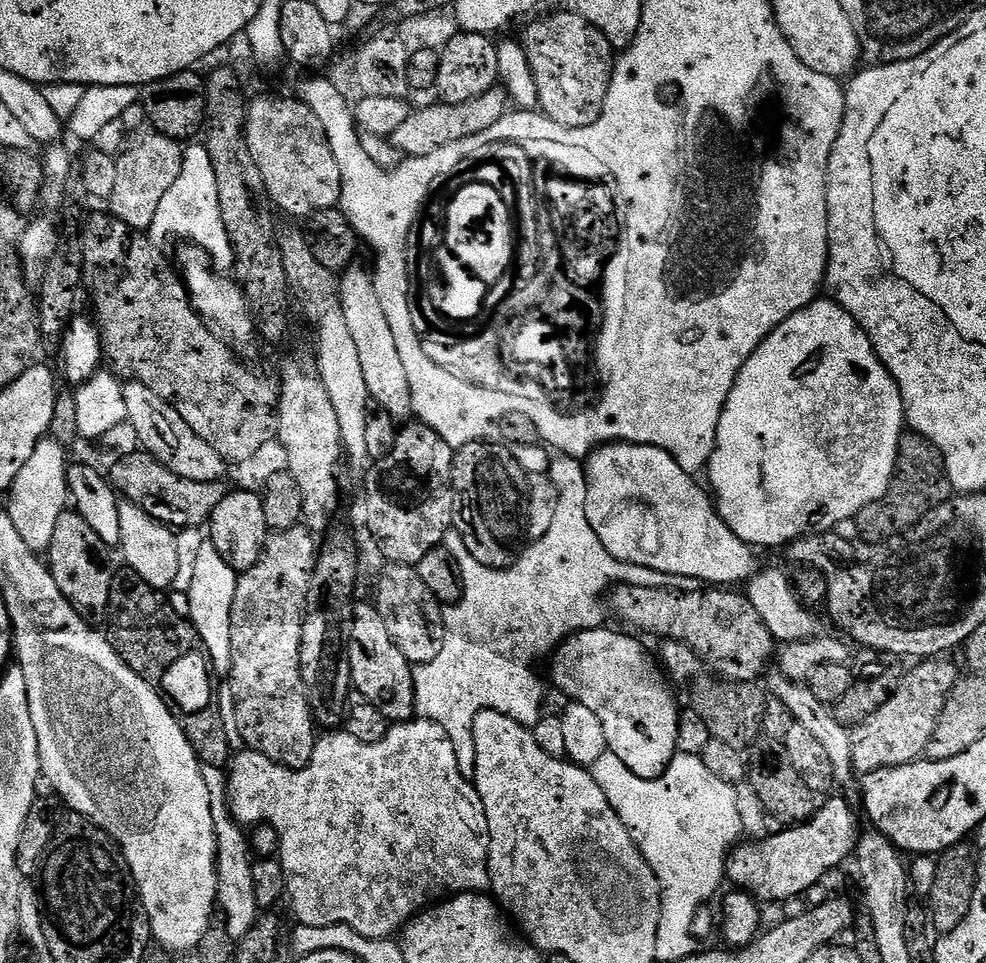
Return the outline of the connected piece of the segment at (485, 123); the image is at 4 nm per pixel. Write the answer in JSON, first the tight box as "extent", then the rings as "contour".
{"extent":[390,86,510,157],"contour":[[[500,86],[486,90],[486,94],[478,94],[478,98],[470,98],[470,102],[435,103],[428,104],[425,108],[417,107],[410,114],[410,118],[406,118],[406,122],[402,122],[398,130],[394,130],[390,138],[391,144],[403,152],[405,157],[434,154],[434,150],[442,146],[450,146],[450,142],[458,142],[460,138],[482,134],[482,130],[490,130],[494,122],[498,122],[510,111],[508,93]]]}

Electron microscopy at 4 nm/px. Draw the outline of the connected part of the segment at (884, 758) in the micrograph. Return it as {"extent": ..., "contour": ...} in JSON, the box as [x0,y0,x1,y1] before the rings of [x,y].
{"extent":[851,658,958,773],"contour":[[[924,658],[907,669],[898,690],[870,718],[851,729],[852,767],[857,773],[897,768],[924,756],[926,746],[938,726],[938,718],[954,690],[958,673],[948,658]]]}

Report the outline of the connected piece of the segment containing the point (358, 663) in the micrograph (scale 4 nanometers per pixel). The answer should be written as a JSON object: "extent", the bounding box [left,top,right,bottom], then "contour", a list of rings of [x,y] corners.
{"extent":[348,603,416,724],"contour":[[[357,603],[354,619],[348,631],[348,657],[350,658],[350,678],[352,687],[358,695],[364,695],[367,702],[382,710],[382,716],[390,724],[404,723],[416,716],[416,699],[414,698],[414,666],[398,650],[382,614],[378,614],[375,603]]]}

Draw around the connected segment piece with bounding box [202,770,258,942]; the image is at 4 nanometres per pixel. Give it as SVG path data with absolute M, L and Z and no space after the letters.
M205 770L202 774L206 790L210 790L210 810L214 814L216 831L216 898L222 919L230 930L233 942L240 941L255 926L258 909L254 898L254 874L252 873L252 848L248 844L248 832L232 816L228 803L228 777L220 770Z

